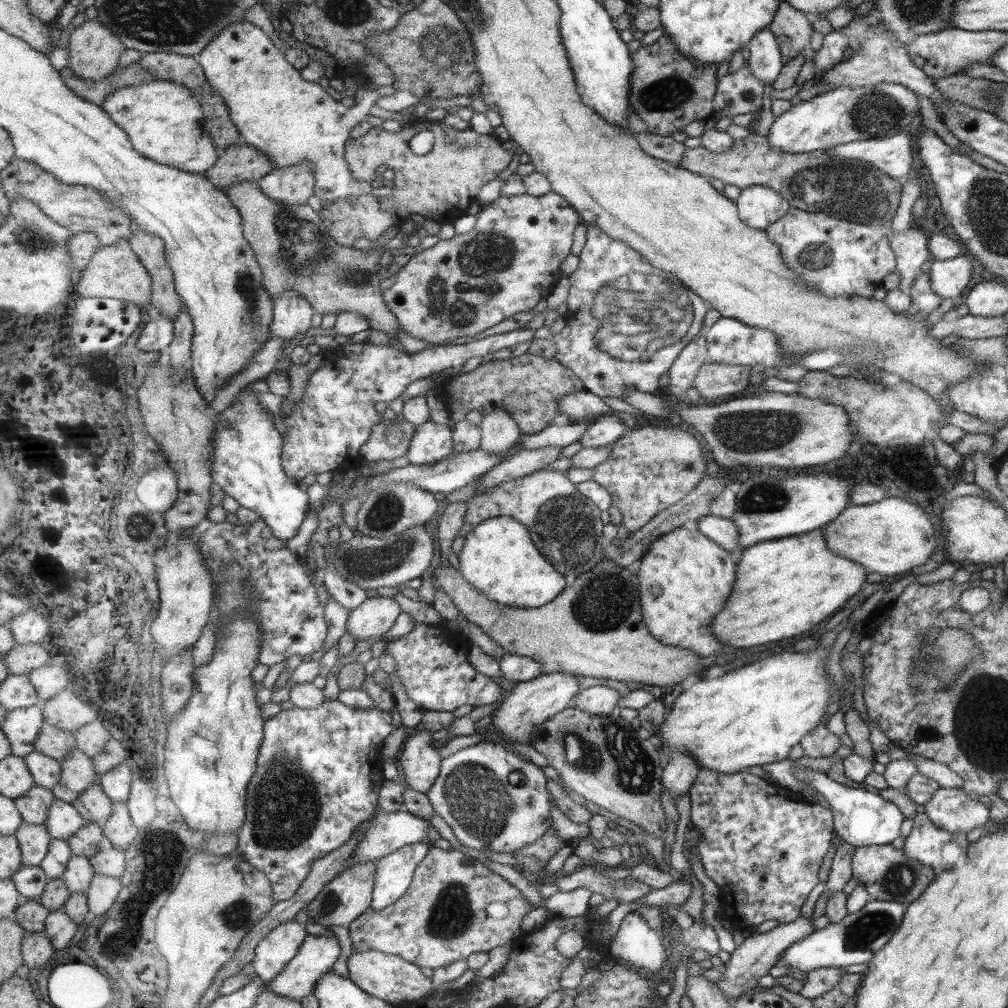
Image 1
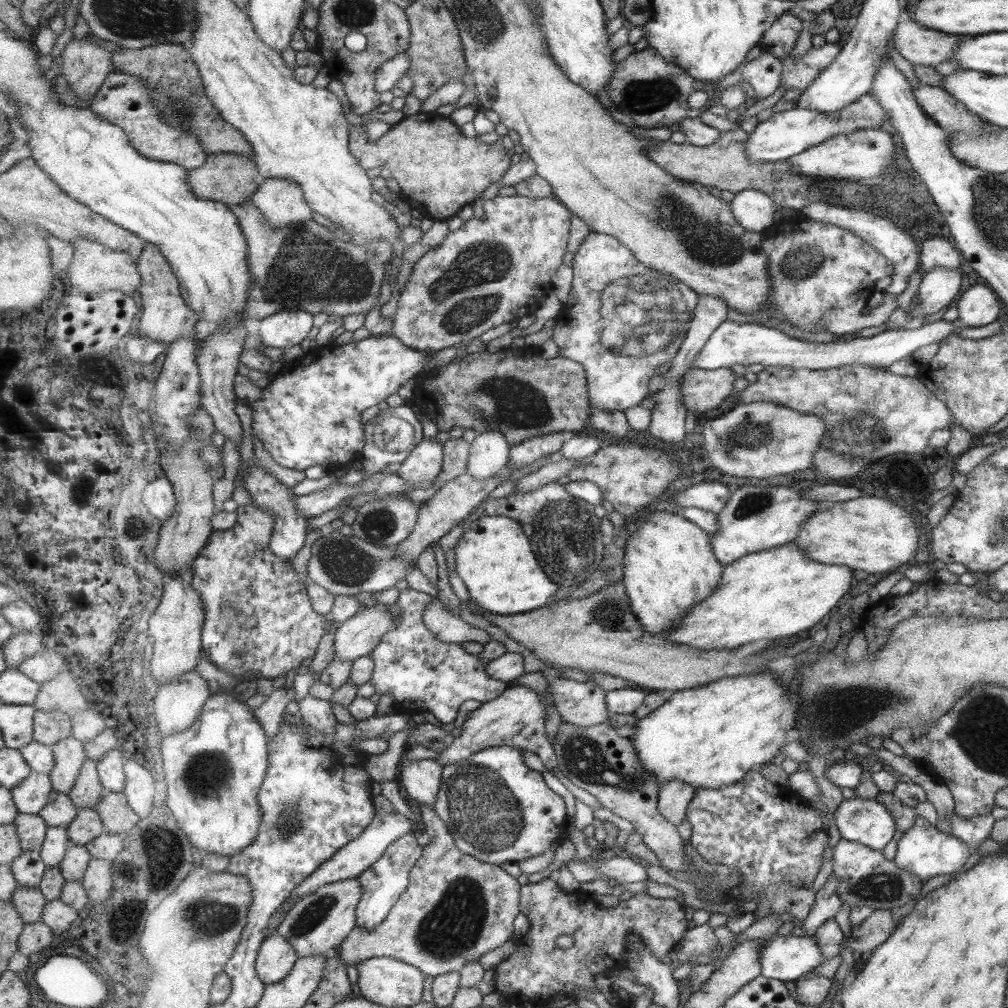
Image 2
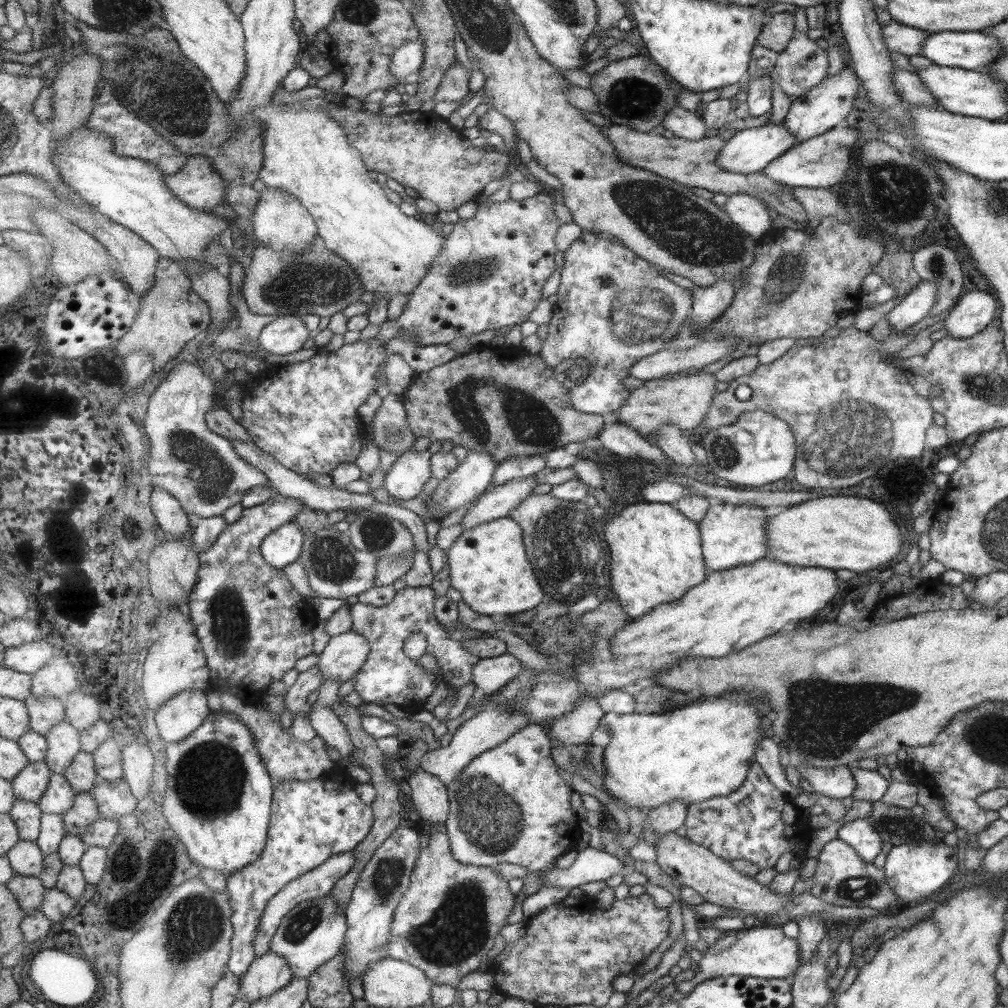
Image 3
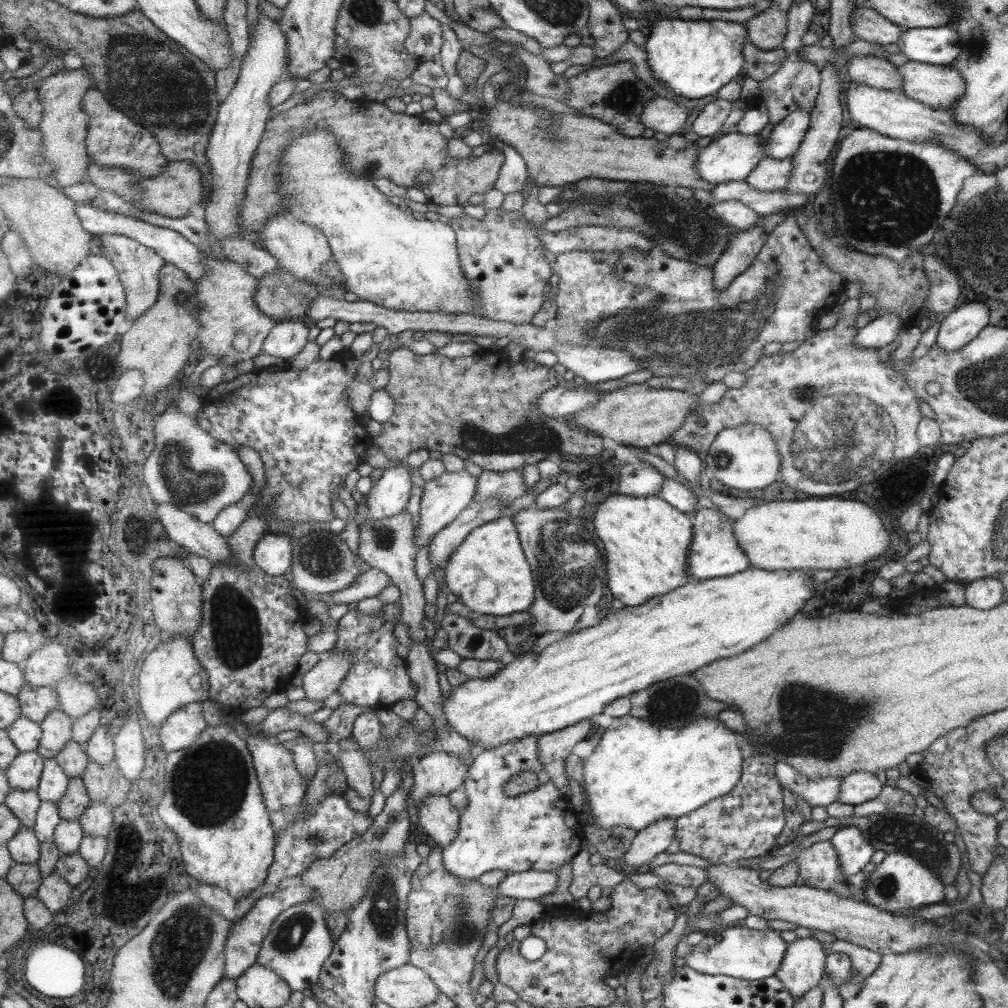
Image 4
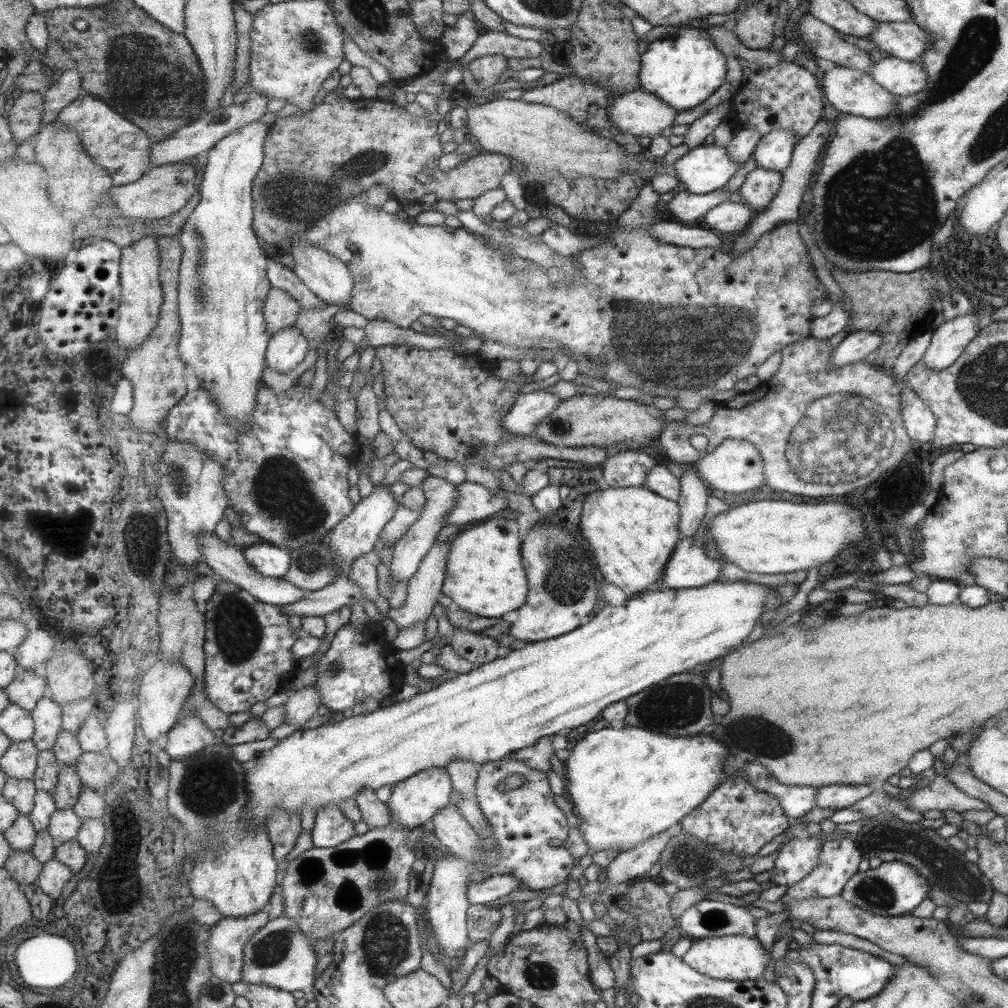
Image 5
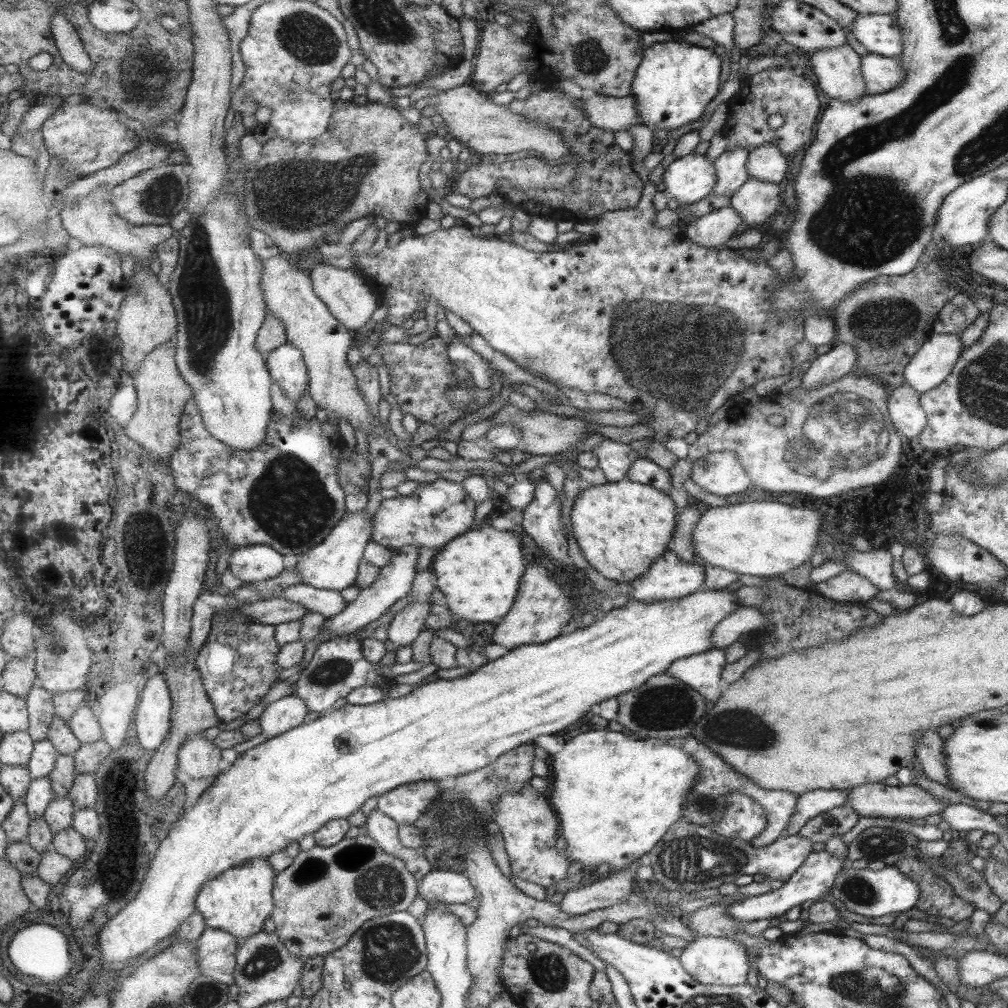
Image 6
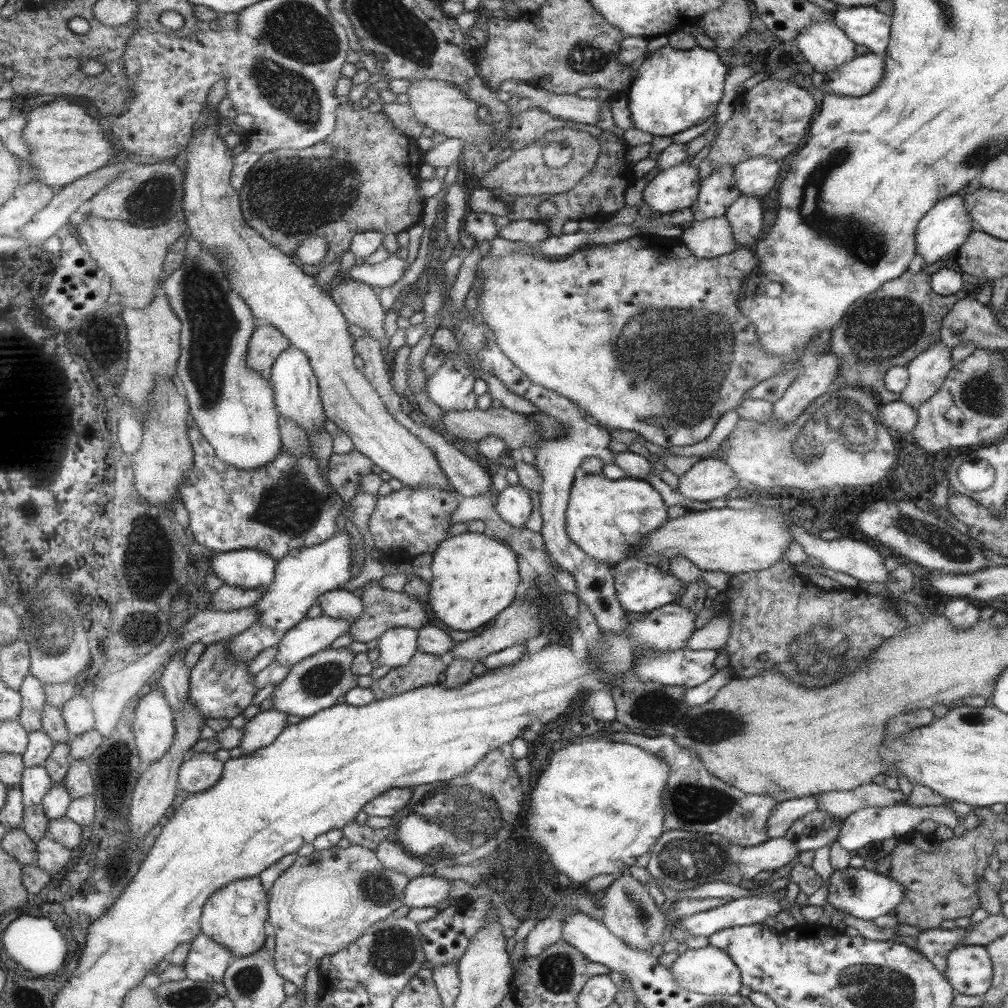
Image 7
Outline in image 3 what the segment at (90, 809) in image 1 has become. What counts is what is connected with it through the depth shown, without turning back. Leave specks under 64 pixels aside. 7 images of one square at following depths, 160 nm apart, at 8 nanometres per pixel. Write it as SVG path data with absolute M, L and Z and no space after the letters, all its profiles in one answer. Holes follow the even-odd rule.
M81 751L75 761L65 770L65 778L71 784L76 794L91 792L99 781L93 754Z

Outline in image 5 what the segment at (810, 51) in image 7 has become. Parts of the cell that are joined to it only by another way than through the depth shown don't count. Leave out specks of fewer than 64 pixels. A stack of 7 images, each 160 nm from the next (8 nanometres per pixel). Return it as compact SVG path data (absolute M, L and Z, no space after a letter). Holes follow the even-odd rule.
M835 65L827 72L820 72L820 77L827 104L831 104L839 113L861 116L871 121L887 118L896 108L897 97L892 96L887 89L881 88L871 76L860 70Z

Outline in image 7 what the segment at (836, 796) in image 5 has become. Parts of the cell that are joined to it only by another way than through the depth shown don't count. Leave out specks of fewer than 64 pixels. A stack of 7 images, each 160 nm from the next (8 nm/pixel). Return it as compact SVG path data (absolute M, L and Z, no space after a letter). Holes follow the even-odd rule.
M815 795L793 798L778 803L771 813L772 816L765 823L765 832L768 832L768 838L784 837L795 820L809 812L814 812L815 809L817 809Z

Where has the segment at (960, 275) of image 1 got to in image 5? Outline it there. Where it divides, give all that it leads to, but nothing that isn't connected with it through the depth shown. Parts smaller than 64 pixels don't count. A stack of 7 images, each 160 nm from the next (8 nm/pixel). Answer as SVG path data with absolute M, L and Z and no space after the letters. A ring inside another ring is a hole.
M851 331L834 348L833 353L831 353L831 359L829 359L830 365L838 367L845 363L863 361L869 353L877 351L883 341L884 335L877 331Z

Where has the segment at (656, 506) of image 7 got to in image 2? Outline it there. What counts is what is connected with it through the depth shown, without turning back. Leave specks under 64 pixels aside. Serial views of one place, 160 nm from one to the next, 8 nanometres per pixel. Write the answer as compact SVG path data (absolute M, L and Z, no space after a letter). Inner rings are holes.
M656 511L639 520L626 548L623 582L644 631L661 636L668 626L688 614L688 610L714 594L724 569L717 559L709 534L679 513Z

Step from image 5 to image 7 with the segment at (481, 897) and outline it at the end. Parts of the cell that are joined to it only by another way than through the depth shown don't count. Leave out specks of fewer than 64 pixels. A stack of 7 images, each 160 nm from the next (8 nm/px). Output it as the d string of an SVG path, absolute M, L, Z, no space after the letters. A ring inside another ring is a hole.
M423 875L410 880L405 891L405 906L409 908L437 907L449 897L453 880Z

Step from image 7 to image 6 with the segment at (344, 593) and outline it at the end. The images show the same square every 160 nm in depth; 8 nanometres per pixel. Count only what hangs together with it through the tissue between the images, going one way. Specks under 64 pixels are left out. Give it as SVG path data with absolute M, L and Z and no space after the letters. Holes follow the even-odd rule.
M307 583L283 589L279 596L285 600L302 604L310 611L324 614L326 618L337 616L347 608L340 591L315 588Z

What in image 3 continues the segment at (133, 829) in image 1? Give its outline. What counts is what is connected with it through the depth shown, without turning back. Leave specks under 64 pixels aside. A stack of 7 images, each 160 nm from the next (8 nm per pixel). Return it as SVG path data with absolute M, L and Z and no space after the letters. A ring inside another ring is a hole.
M99 778L91 793L97 800L100 815L109 820L119 821L131 815L138 806L137 798L125 778L111 782Z

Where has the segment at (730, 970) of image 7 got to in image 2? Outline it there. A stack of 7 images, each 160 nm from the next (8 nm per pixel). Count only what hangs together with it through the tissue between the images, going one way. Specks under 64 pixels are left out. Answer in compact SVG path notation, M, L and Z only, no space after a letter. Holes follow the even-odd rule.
M773 934L765 940L760 950L760 975L783 983L788 980L797 981L815 966L819 966L824 958L813 935L799 937Z

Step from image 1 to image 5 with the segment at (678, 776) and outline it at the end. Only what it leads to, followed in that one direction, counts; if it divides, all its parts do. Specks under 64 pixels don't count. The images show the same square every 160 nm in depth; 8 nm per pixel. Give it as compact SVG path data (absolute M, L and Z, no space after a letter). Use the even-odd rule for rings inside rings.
M672 830L659 832L657 836L649 836L637 848L619 853L619 856L604 868L608 882L625 884L633 878L644 876L653 864L658 862L658 856L671 839Z

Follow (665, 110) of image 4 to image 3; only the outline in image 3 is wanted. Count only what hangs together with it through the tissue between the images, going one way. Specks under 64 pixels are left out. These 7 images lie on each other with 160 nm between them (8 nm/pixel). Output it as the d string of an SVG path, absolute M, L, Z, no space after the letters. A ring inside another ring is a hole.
M678 105L666 112L661 125L683 140L699 140L705 137L707 132L707 127L701 118Z

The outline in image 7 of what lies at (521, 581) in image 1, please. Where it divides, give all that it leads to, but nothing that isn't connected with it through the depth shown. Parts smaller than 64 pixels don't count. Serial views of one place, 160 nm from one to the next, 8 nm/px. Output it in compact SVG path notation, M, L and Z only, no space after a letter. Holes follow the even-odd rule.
M469 529L465 533L455 535L440 544L433 555L431 571L433 577L429 583L429 610L455 630L475 630L483 624L491 623L505 608L509 608L517 598L517 588L521 584L519 558L517 553L504 541L489 536L484 529Z

